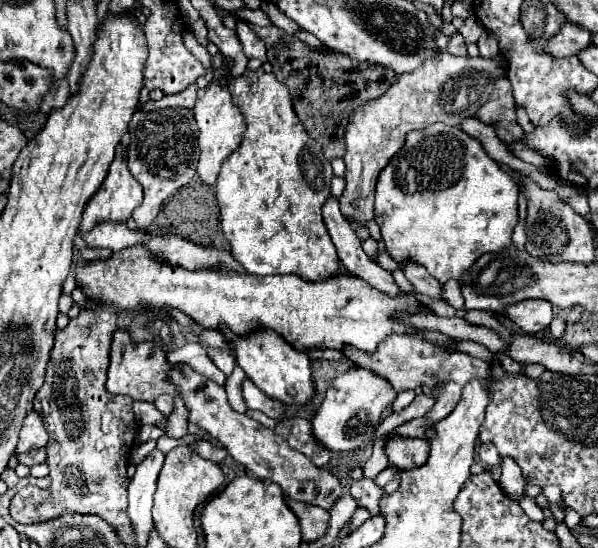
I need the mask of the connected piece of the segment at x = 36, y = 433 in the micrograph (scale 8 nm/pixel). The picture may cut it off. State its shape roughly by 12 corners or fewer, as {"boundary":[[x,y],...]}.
{"boundary":[[39,412],[21,426],[17,452],[45,448],[49,434]]}

